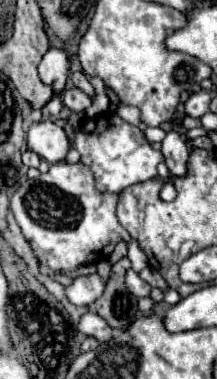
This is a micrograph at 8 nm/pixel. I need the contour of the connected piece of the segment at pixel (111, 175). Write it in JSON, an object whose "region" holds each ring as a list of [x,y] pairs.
{"region":[[[102,114],[84,120],[74,132],[72,146],[80,152],[80,162],[92,170],[96,190],[100,192],[122,192],[132,184],[146,182],[156,176],[156,166],[164,160],[162,154],[148,144],[138,126],[124,122],[116,114]]]}

